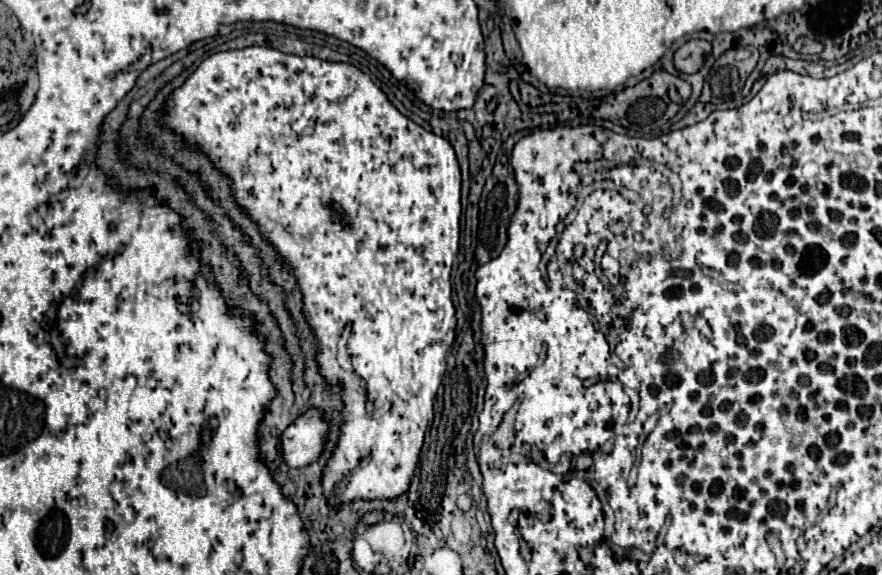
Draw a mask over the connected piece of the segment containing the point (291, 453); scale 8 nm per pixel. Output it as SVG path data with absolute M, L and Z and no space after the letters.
M307 410L281 434L281 458L291 468L301 468L319 458L329 422L317 410Z

